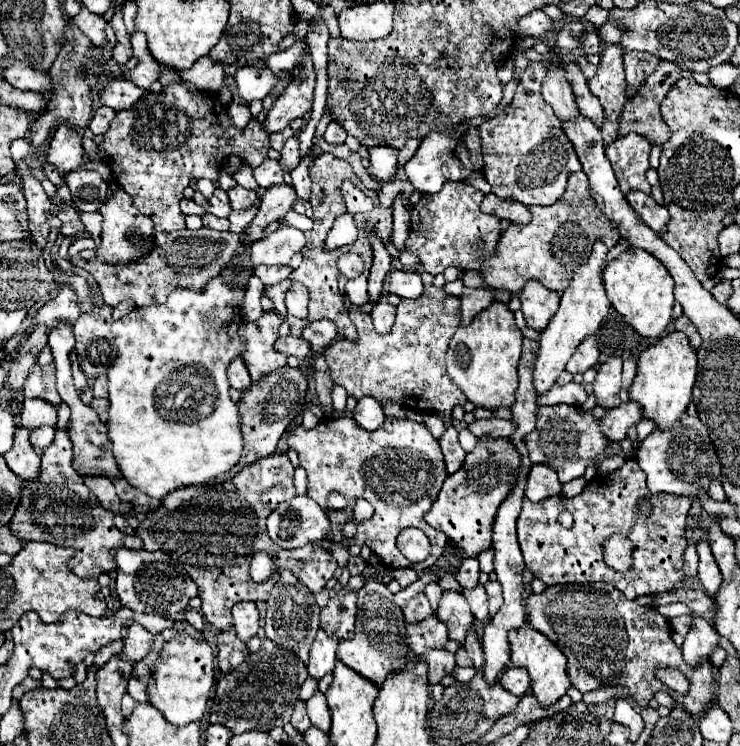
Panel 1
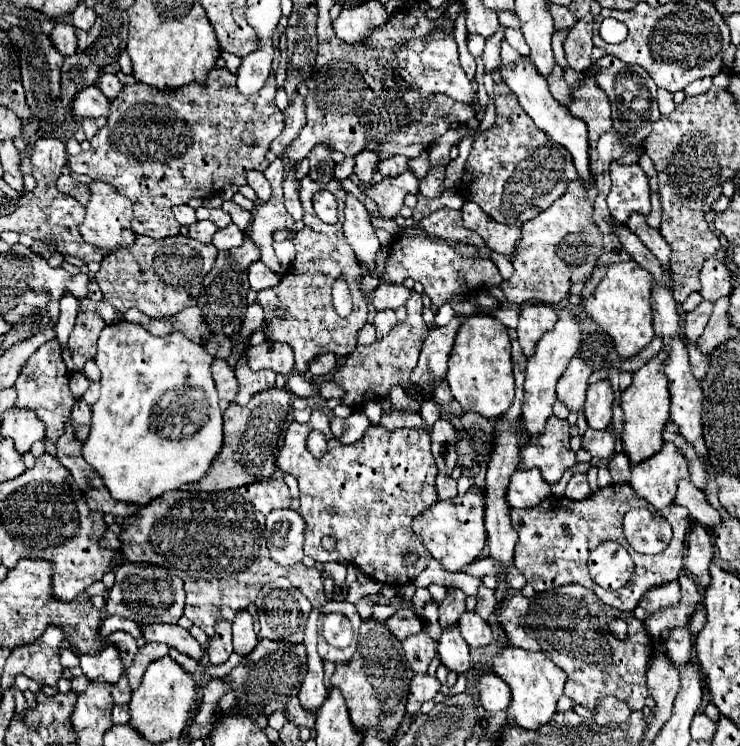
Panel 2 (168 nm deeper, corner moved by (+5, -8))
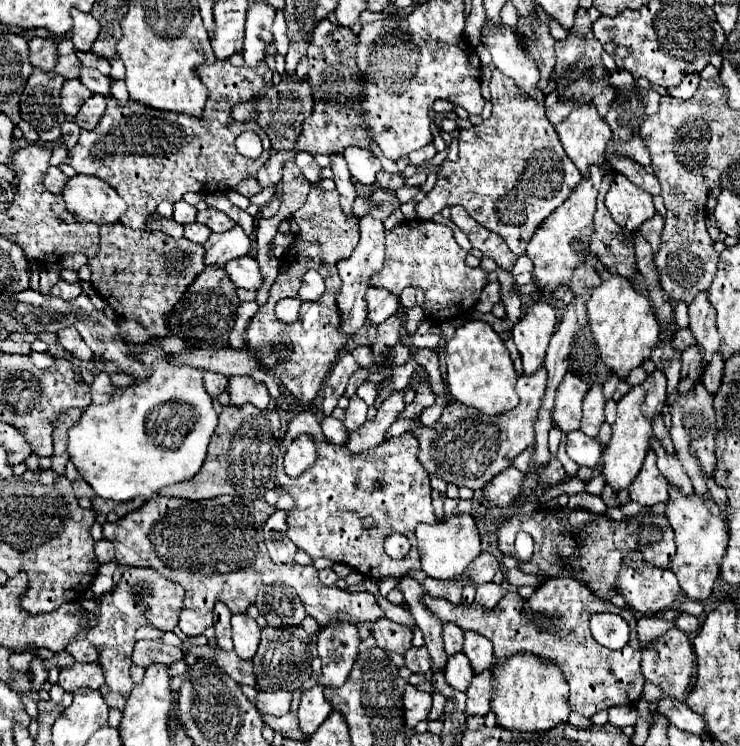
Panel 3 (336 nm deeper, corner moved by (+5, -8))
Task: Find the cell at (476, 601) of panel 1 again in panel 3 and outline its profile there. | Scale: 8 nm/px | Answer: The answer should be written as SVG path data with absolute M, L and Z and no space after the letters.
M465 632L463 652L469 658L475 674L483 672L483 670L491 670L493 664L495 664L491 640L487 640L485 636L481 636L477 632Z

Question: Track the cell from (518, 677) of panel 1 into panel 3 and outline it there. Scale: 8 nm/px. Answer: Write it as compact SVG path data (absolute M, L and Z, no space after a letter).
M481 672L473 678L469 690L467 690L467 704L465 704L465 716L487 716L491 712L491 672Z

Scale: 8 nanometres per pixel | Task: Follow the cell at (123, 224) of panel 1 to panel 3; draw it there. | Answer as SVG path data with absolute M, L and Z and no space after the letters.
M77 174L67 180L63 198L69 210L81 220L95 224L115 224L127 210L125 200L101 178Z

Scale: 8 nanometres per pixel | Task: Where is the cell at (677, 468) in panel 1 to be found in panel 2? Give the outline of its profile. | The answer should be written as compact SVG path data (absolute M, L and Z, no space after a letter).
M665 442L655 456L639 464L631 464L629 484L655 510L663 510L675 500L677 482L689 478L687 458L673 442Z

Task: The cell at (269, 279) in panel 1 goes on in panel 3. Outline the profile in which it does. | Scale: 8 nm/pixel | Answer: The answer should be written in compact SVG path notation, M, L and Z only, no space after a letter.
M243 256L243 258L231 260L231 262L225 264L225 270L227 270L229 278L233 280L233 284L237 288L259 290L261 284L263 284L259 264L257 264L257 260L253 256Z

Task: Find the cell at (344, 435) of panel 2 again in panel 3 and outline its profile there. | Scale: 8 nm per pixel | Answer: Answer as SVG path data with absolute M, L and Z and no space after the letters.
M333 416L323 418L321 428L323 428L325 440L327 440L327 442L331 442L331 444L345 444L345 442L347 442L347 438L349 438L349 432L345 430L343 422L335 420Z

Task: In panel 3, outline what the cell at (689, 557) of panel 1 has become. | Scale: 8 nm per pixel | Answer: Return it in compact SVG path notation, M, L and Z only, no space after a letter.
M681 614L675 622L683 632L697 632L699 630L699 620L691 614Z

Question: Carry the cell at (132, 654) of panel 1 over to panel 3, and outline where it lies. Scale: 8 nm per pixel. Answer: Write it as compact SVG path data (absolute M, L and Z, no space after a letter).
M77 662L73 668L61 670L57 684L71 694L77 690L99 690L103 684L103 672L95 662Z

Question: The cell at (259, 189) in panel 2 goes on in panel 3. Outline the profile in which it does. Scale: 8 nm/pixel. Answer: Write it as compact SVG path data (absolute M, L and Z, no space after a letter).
M245 178L245 180L239 182L237 188L233 188L233 190L239 192L241 196L245 196L245 198L251 198L251 196L255 196L255 194L261 192L261 186L259 186L259 182L257 182L255 178Z

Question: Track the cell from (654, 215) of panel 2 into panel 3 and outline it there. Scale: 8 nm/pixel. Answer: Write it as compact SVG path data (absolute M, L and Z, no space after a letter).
M655 214L651 220L639 226L639 234L653 246L655 252L659 250L659 244L661 244L661 230L663 230L663 218L659 214Z

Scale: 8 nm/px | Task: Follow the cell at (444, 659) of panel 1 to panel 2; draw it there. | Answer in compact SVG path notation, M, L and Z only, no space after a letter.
M415 674L411 680L409 688L409 698L407 698L407 712L417 714L421 710L421 704L427 700L433 700L433 696L439 692L439 680L437 676L431 674Z

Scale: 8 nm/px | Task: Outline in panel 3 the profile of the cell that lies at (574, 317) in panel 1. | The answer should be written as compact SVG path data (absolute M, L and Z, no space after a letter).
M541 368L531 376L521 376L515 384L515 392L519 396L519 404L497 416L481 414L475 408L467 408L459 402L449 402L441 414L441 418L433 426L425 426L421 422L411 426L411 434L419 440L419 462L423 464L429 476L441 478L445 484L467 486L471 490L485 488L499 472L507 470L513 464L513 458L527 450L533 444L533 422L541 408L541 400L545 394L547 370Z

